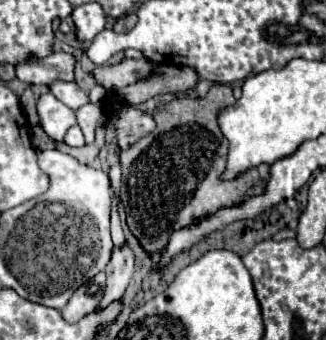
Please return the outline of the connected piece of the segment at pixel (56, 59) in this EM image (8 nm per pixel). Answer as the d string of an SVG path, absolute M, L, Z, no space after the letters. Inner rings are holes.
M50 53L44 59L30 59L16 67L16 77L24 83L50 85L52 81L74 81L74 57L68 53Z

